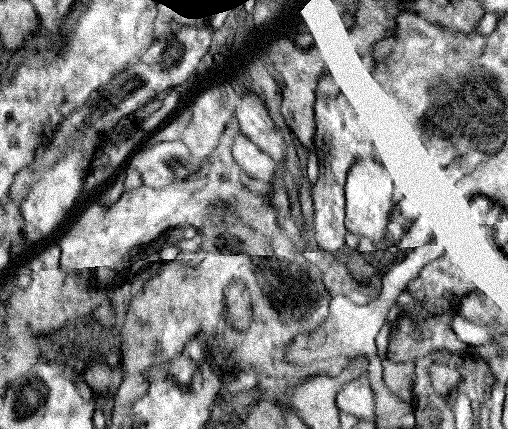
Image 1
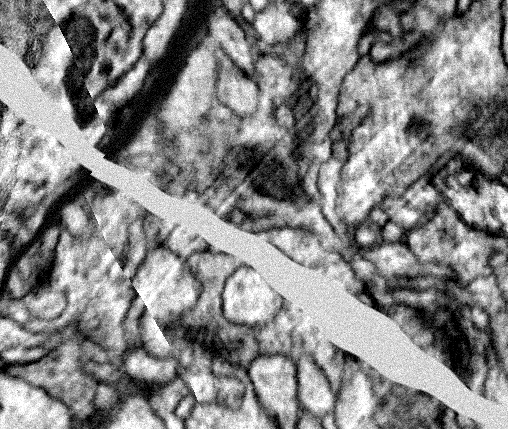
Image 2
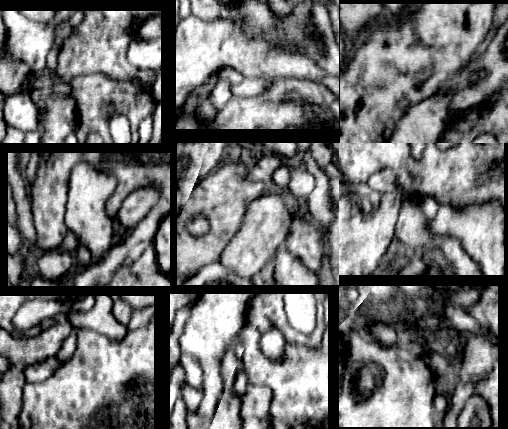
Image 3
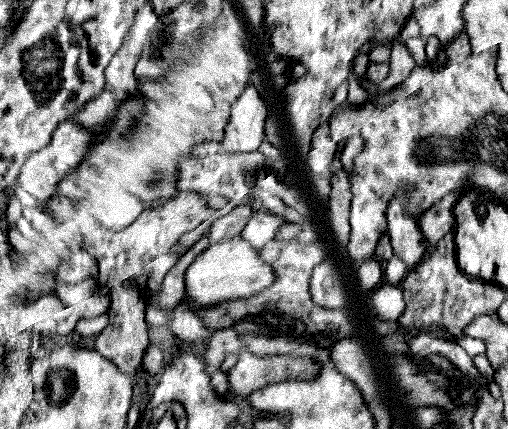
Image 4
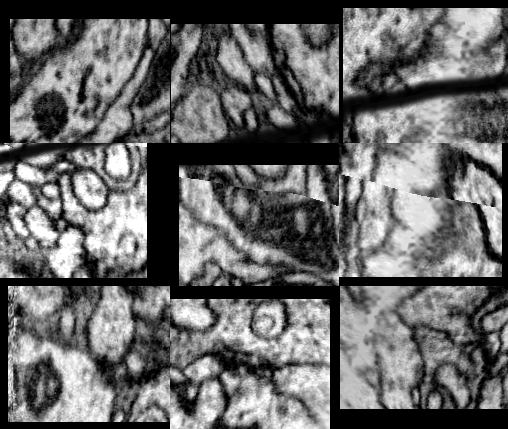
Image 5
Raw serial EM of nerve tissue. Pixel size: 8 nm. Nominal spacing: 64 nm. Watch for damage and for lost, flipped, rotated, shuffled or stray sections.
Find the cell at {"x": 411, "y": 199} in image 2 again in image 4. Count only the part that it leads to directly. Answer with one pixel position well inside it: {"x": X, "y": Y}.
{"x": 437, "y": 221}

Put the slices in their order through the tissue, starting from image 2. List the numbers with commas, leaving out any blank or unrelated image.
2, 4, 5, 3, 1

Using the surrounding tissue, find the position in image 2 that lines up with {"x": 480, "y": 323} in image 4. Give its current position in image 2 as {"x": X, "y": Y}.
{"x": 488, "y": 276}

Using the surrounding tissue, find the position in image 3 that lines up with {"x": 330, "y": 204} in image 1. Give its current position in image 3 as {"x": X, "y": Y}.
{"x": 49, "y": 202}

